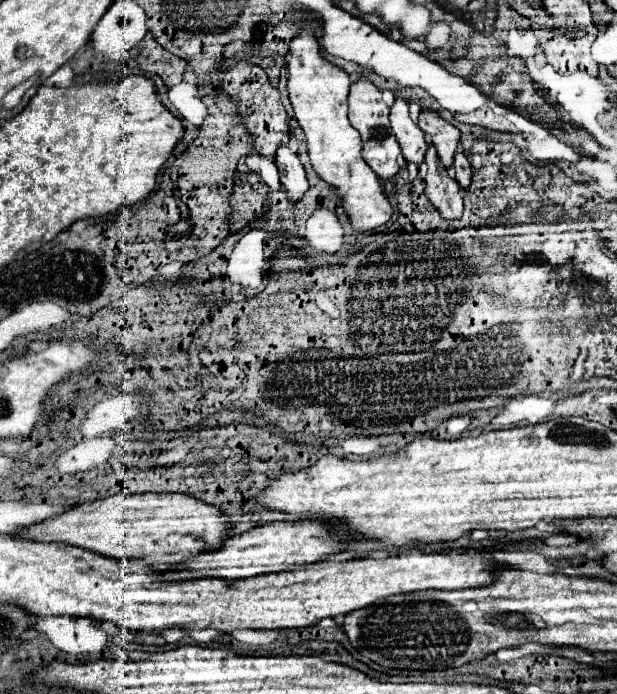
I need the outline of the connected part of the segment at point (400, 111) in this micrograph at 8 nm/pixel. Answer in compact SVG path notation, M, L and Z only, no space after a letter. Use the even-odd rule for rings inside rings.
M396 98L392 110L390 110L390 122L394 136L402 148L402 156L406 162L412 162L416 166L422 164L424 154L426 154L426 142L424 142L424 132L412 122L408 114L408 104L402 98Z

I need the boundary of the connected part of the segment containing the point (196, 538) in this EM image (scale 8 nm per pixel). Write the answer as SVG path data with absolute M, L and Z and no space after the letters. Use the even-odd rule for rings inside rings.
M122 490L114 496L90 500L64 514L30 524L16 536L24 536L34 542L64 542L124 562L136 558L172 564L202 554L204 550L216 550L216 546L226 540L226 530L230 530L226 516L218 508L192 496L154 492L132 494Z

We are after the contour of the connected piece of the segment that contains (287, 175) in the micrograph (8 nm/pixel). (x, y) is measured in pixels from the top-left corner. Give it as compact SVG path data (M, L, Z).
M284 144L282 150L278 150L278 154L276 154L276 164L278 164L280 180L288 194L288 200L292 204L300 202L308 190L308 180L306 180L304 168L302 168L298 156Z

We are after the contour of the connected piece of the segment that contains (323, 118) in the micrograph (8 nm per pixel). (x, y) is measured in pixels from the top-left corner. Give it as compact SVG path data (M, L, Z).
M302 30L300 36L290 42L288 92L294 116L306 134L312 168L334 188L336 196L342 200L342 208L346 210L354 232L372 232L374 228L386 224L394 210L384 194L380 178L376 178L372 168L362 160L360 134L356 134L348 122L350 78L342 68L326 62L320 56L318 40L310 30Z

